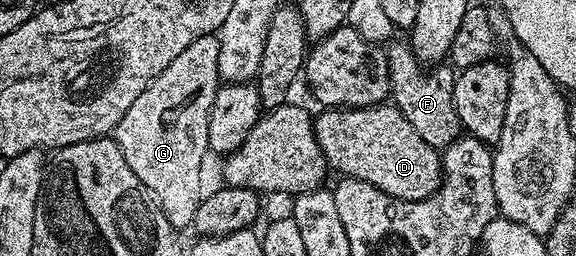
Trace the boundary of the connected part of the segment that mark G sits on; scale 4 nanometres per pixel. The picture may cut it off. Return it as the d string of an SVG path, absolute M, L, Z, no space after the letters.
M216 35L195 38L195 42L191 42L163 74L154 78L135 102L131 102L131 110L123 114L111 133L135 178L149 188L171 226L178 230L192 225L203 199L201 163L210 155L207 118L222 83L220 45Z

